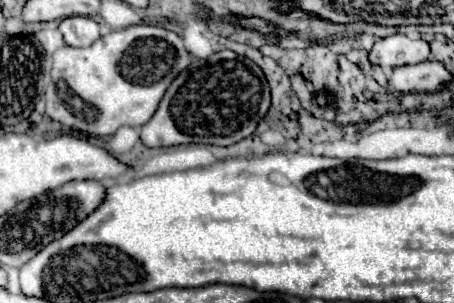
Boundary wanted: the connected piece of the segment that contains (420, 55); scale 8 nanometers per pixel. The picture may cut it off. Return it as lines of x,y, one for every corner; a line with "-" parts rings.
394,34
380,38
370,50
370,62
386,68
418,64
428,60
430,44
426,40
412,40
406,34

